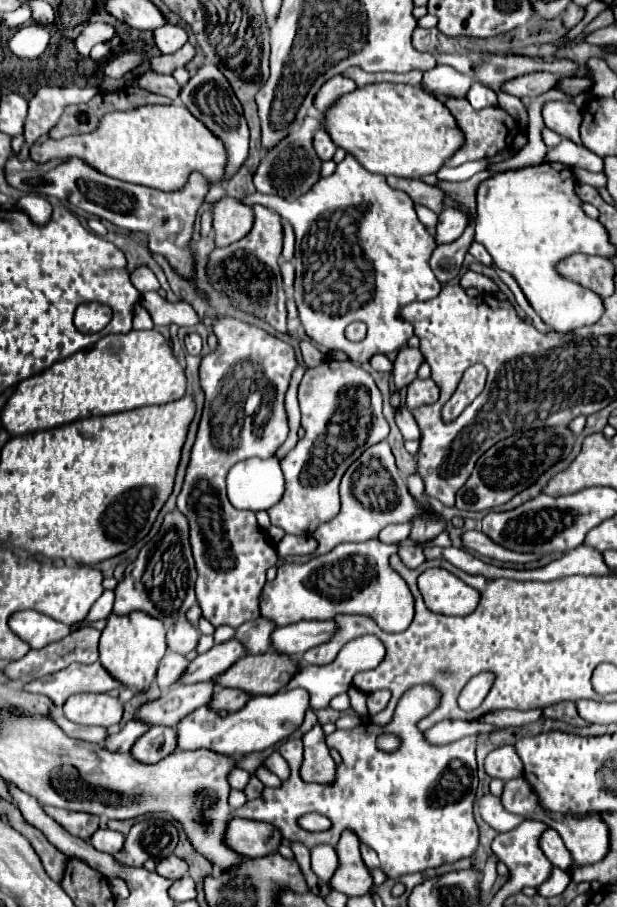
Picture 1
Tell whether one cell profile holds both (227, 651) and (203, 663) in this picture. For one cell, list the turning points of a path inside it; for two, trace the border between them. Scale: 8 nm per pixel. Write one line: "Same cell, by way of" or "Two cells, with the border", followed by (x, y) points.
Same cell, by way of (214, 654)

